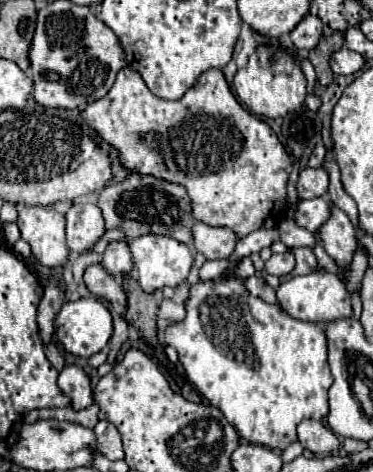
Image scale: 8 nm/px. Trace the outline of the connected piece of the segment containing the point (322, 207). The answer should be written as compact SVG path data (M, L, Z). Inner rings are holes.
M323 197L299 201L297 211L295 211L295 223L299 227L305 227L311 233L317 233L319 227L327 221L329 209L331 209L331 201L325 201Z

